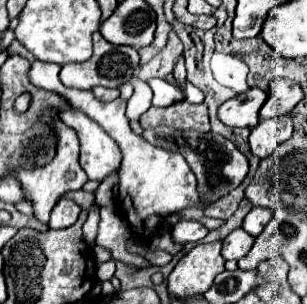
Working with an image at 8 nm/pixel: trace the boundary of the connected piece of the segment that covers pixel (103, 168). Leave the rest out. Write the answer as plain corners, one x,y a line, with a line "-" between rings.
69,110
61,114
61,120
73,128
81,140
81,168
87,172
89,180
103,180
121,164
121,152
115,140
99,128
89,116
79,110

